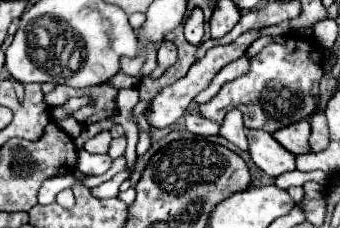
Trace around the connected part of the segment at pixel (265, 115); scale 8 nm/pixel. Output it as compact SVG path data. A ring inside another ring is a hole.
M287 35L285 43L271 43L261 49L251 59L251 69L247 75L237 77L221 87L221 91L207 103L199 105L199 111L207 119L215 119L223 123L223 117L233 107L243 111L245 127L263 129L267 133L275 133L277 129L291 125L299 119L305 119L315 113L315 87L319 93L319 79L323 75L321 65L309 59L309 51L315 49L313 39L303 39L297 35Z

